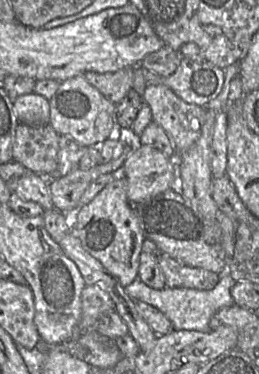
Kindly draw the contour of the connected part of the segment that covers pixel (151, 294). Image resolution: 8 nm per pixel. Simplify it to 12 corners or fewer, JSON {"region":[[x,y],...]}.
{"region":[[221,274],[211,290],[124,287],[160,310],[173,330],[212,330],[215,313],[234,305],[236,281]]}

